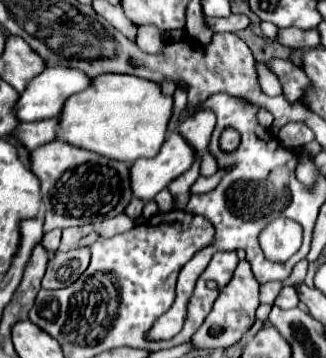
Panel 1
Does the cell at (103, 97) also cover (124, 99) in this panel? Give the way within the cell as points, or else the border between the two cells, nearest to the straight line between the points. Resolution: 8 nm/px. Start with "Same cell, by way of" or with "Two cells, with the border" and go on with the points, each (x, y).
Same cell, by way of (113, 97)

